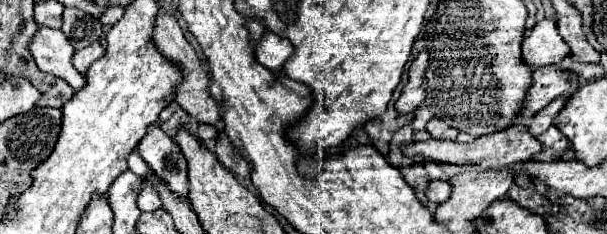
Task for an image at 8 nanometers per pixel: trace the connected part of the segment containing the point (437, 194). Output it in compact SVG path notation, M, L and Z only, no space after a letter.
M429 181L429 191L425 193L425 197L433 203L443 203L449 195L451 195L451 183L447 181Z

